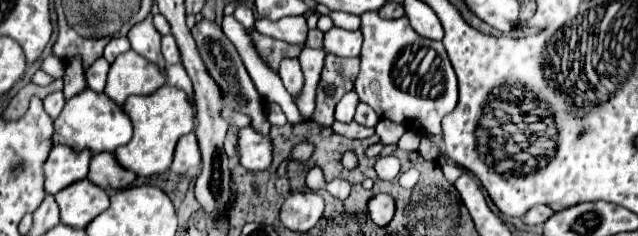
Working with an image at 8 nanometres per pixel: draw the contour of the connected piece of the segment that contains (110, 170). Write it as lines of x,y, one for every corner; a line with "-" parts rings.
100,152
100,154
94,154
92,160
90,160
88,178
94,184
98,184
100,188
104,188
108,192
114,192
114,190
128,188
136,180
136,174
122,168
116,162
112,152

